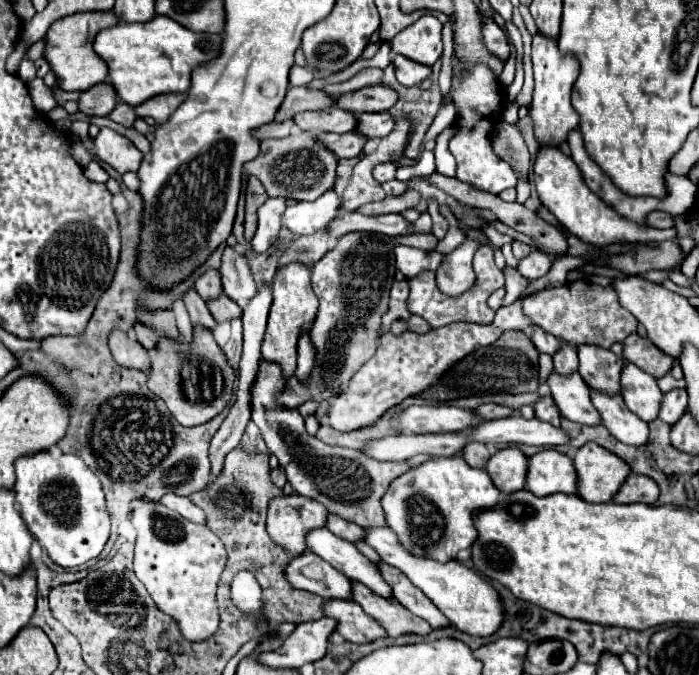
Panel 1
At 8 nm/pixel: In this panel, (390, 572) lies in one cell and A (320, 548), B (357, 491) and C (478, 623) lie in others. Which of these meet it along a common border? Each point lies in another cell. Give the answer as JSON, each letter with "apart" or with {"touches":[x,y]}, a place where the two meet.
{"A":{"touches":[385,580]},"B":"apart","C":{"touches":[418,589]}}

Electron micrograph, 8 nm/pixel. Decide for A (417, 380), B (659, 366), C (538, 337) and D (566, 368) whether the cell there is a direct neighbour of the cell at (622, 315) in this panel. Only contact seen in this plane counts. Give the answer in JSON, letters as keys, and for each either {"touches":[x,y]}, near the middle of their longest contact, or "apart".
{"A":{"touches":[524,313]},"B":{"touches":[628,335]},"C":{"touches":[546,332]},"D":{"touches":[568,345]}}

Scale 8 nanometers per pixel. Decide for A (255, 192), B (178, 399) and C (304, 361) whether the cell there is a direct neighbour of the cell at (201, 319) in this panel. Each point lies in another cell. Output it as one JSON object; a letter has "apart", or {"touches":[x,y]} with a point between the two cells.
{"A":"apart","B":{"touches":[202,328]},"C":"apart"}

